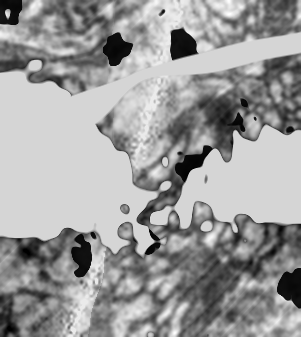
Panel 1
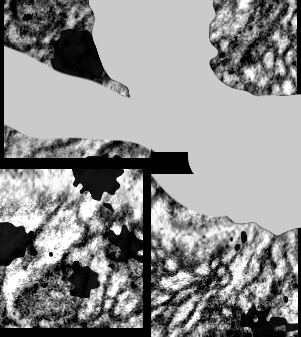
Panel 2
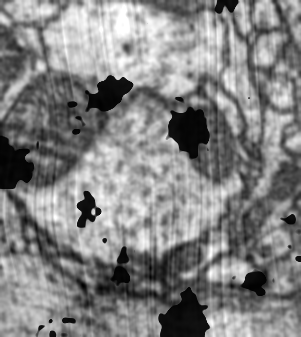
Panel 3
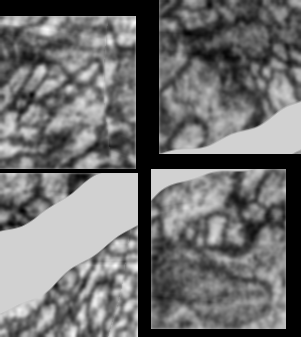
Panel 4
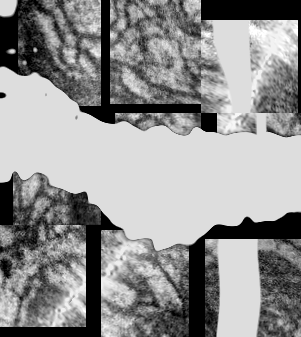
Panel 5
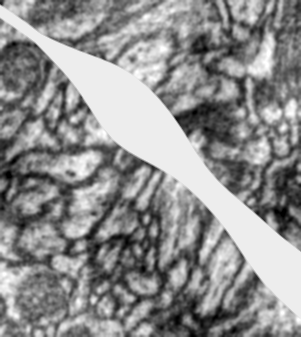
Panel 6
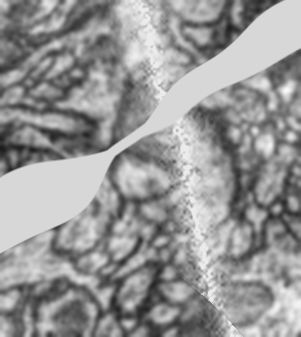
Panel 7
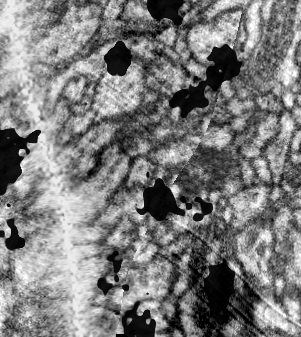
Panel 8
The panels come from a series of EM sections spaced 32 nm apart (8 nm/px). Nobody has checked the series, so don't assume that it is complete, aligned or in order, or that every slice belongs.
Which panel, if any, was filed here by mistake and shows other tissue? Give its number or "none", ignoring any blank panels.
3

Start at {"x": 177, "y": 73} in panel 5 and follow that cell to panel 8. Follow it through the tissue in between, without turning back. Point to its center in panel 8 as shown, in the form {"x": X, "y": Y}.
{"x": 119, "y": 92}

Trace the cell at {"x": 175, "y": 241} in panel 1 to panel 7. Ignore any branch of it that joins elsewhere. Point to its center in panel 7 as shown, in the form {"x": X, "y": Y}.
{"x": 178, "y": 291}

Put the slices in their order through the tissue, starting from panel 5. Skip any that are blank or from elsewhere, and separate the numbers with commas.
5, 8, 2, 6, 1, 7, 4

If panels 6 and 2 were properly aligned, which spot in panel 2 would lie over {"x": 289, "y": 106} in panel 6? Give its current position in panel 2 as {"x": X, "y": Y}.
{"x": 267, "y": 53}

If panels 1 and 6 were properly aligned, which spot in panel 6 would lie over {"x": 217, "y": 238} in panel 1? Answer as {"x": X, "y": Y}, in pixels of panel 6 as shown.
{"x": 178, "y": 291}

